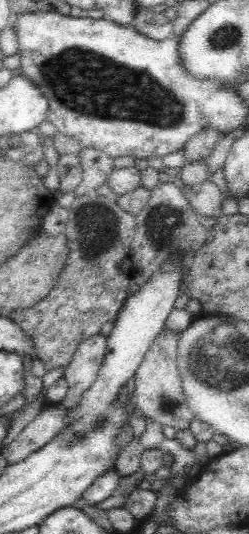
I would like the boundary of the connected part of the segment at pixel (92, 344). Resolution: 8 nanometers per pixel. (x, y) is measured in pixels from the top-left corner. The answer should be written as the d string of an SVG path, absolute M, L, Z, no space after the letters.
M105 334L90 336L78 344L64 376L69 390L59 405L63 405L63 408L69 411L79 403L83 394L97 380L106 352L107 335Z

